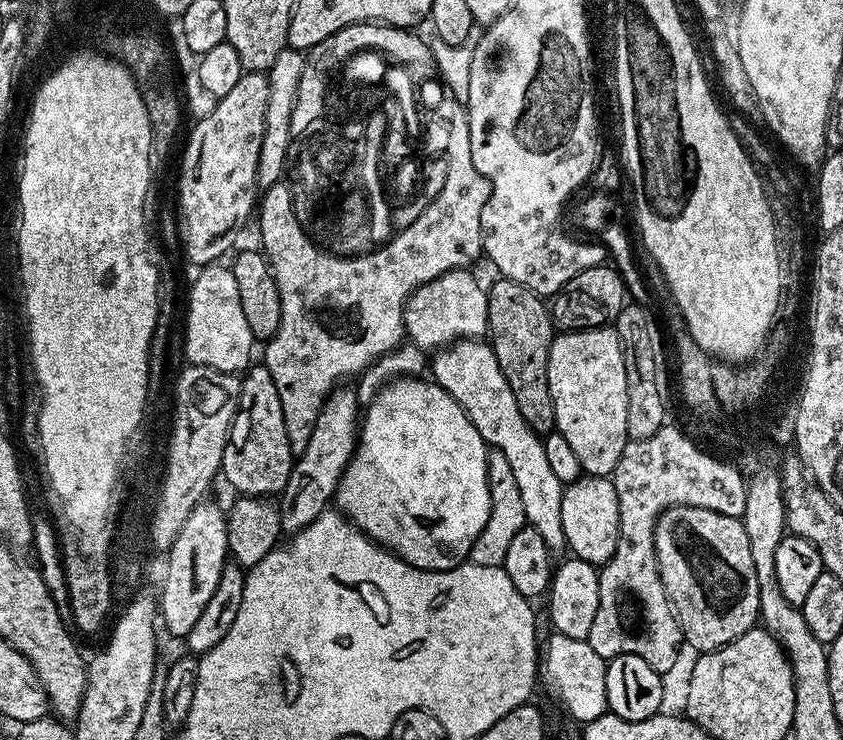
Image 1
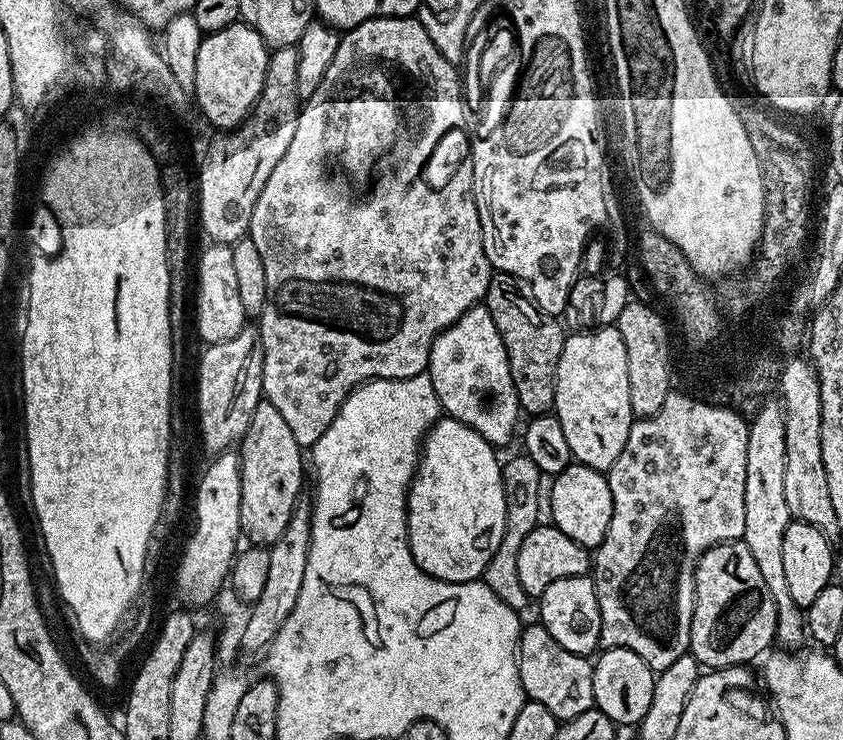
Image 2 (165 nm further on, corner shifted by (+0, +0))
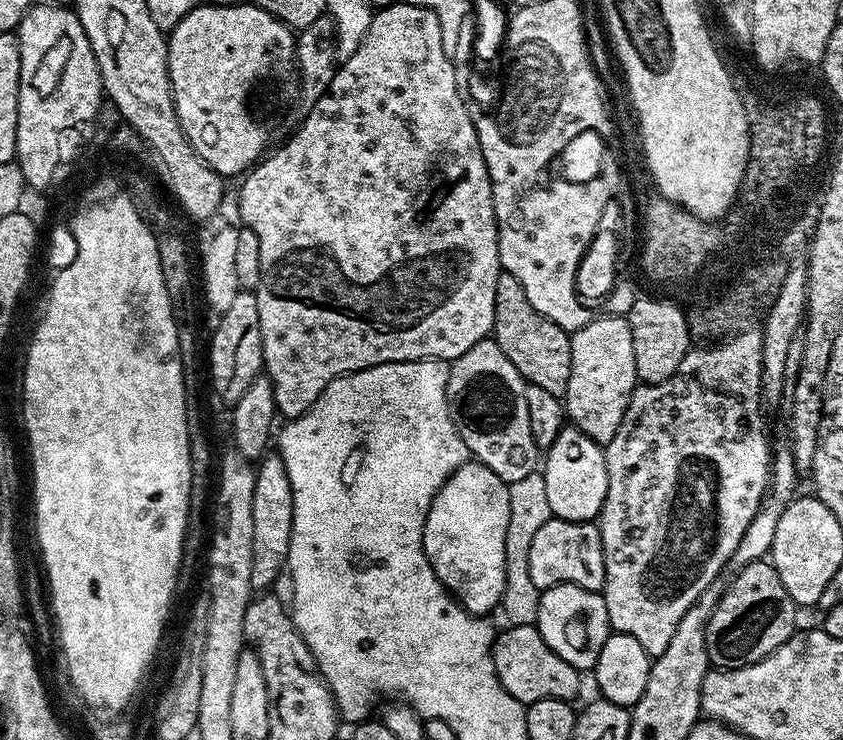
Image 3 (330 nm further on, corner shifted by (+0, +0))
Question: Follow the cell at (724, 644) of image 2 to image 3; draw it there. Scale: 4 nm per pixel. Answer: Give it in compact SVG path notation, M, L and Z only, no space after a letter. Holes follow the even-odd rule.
M767 559L750 562L727 581L722 598L710 614L706 626L709 665L717 668L741 668L765 660L797 631L798 605L786 594L778 570Z

